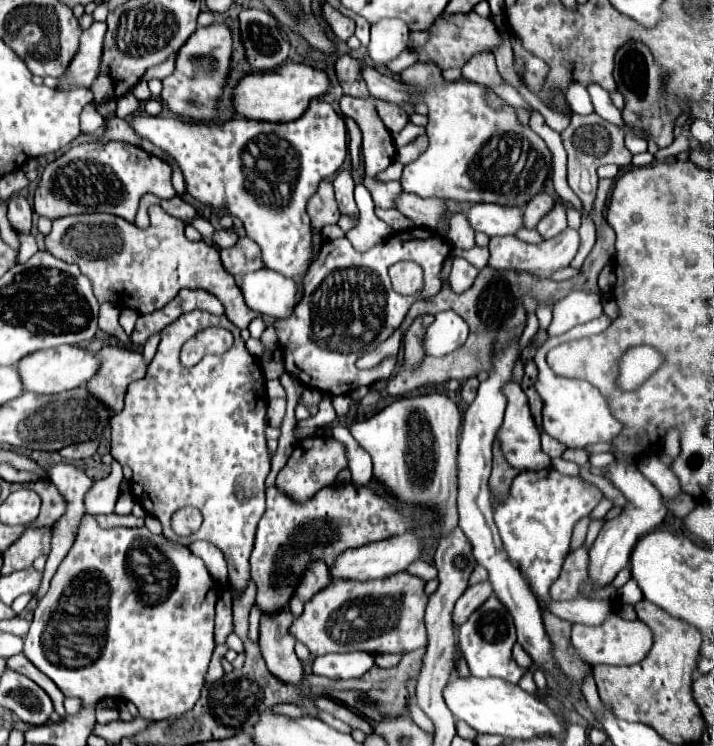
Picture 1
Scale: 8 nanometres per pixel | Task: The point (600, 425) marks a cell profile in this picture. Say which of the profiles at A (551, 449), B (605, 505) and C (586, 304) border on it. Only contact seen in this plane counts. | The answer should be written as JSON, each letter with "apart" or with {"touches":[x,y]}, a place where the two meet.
{"A":{"touches":[556,438]},"B":"apart","C":{"touches":[576,324]}}

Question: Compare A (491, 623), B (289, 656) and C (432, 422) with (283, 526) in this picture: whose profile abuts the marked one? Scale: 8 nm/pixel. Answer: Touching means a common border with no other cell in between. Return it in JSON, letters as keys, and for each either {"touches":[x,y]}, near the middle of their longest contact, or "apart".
{"A":"apart","B":{"touches":[274,614]},"C":{"touches":[388,491]}}

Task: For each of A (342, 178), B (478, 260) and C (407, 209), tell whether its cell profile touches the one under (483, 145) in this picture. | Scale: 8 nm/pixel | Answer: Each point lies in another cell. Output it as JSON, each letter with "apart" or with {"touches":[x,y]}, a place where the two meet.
{"A":"apart","B":"apart","C":{"touches":[423,196]}}

